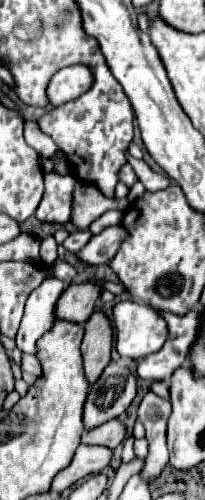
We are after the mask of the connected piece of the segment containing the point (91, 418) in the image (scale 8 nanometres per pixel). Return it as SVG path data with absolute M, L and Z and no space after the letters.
M110 363L104 373L90 385L84 403L84 429L90 431L110 419L120 417L136 395L136 377L128 367Z

